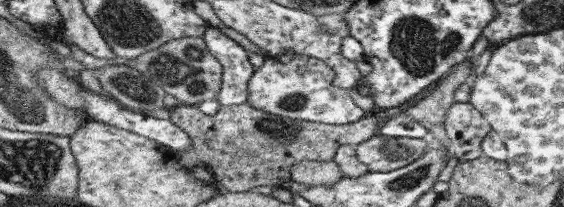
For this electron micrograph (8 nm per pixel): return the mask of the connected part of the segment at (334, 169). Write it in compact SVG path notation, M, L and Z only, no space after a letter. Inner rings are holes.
M304 159L295 163L289 172L292 181L308 187L334 185L344 177L343 171L334 159L327 162Z

